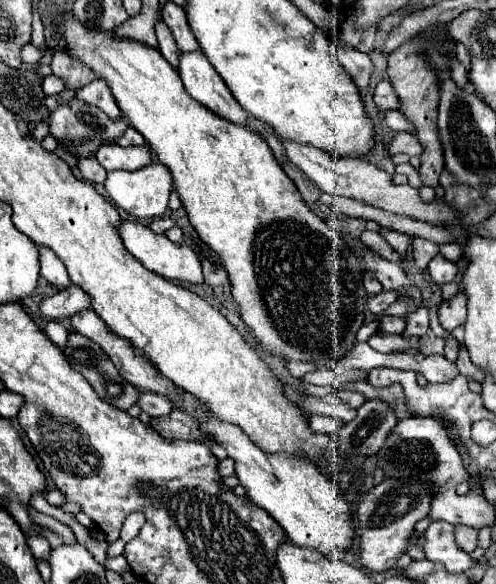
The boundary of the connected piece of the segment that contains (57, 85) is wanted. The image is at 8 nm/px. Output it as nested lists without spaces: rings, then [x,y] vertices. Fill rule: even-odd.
[[[54,75],[42,79],[42,89],[46,96],[58,94],[66,89],[64,81]]]

